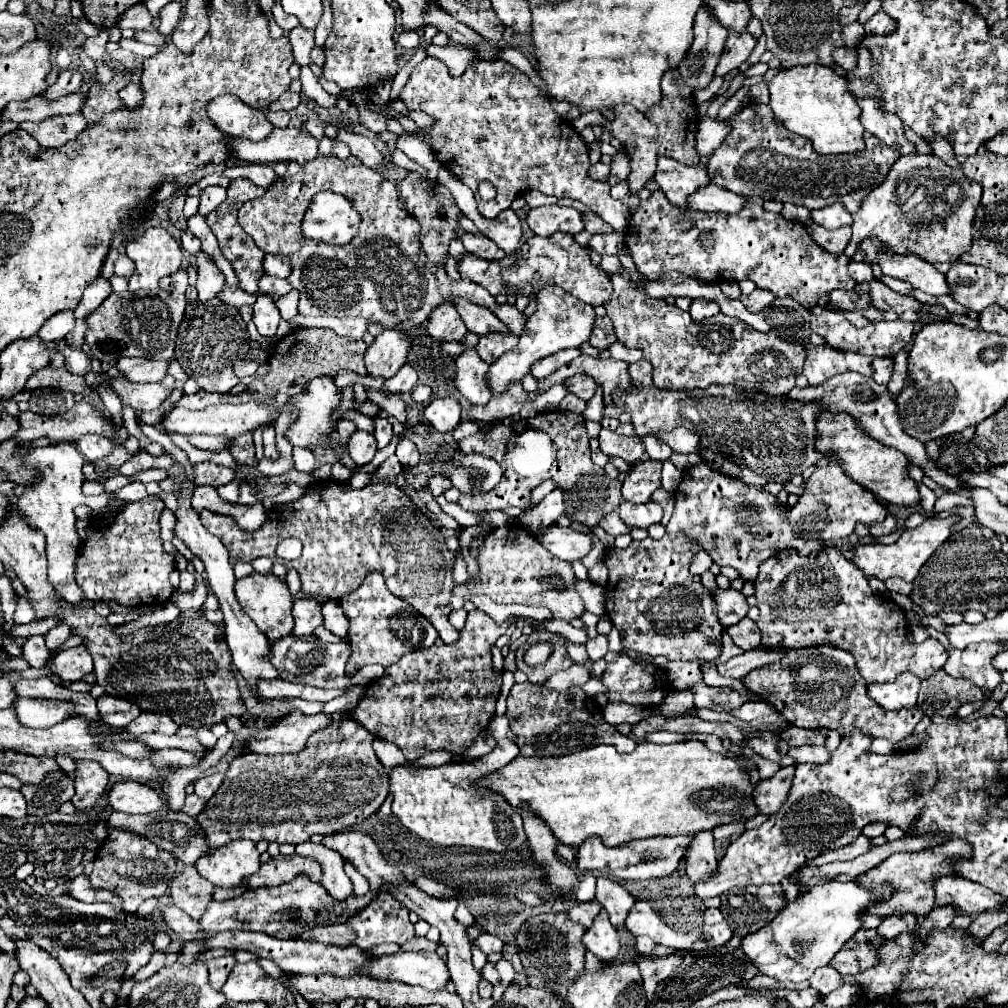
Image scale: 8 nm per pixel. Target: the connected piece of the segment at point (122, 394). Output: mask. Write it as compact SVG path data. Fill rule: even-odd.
M109 378L113 390L117 392L123 406L131 406L141 412L157 410L163 400L171 394L171 388L163 386L161 382L155 384L133 384L125 378Z

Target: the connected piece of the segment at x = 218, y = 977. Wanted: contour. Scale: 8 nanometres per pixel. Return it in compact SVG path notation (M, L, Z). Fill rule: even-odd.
M221 956L221 958L213 958L213 960L207 962L209 984L213 986L213 990L221 990L221 986L225 984L225 980L227 980L233 966L235 966L233 956Z

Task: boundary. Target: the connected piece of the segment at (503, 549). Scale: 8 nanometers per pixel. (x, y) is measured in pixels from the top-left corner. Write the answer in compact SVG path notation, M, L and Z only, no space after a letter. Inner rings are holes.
M509 524L501 528L493 528L477 554L479 572L475 578L467 578L463 584L453 586L453 594L463 600L471 600L471 596L485 594L497 604L527 604L527 606L545 606L553 612L555 618L565 622L577 620L577 616L585 610L583 600L575 590L575 574L569 562L561 562L553 554L549 554L539 540L519 524Z

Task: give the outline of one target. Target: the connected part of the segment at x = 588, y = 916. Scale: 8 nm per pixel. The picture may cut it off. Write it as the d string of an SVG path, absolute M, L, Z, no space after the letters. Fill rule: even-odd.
M591 900L591 902L581 902L573 908L569 908L569 916L575 922L581 922L585 928L589 928L593 924L593 918L599 914L599 910L601 910L601 906L595 900Z

